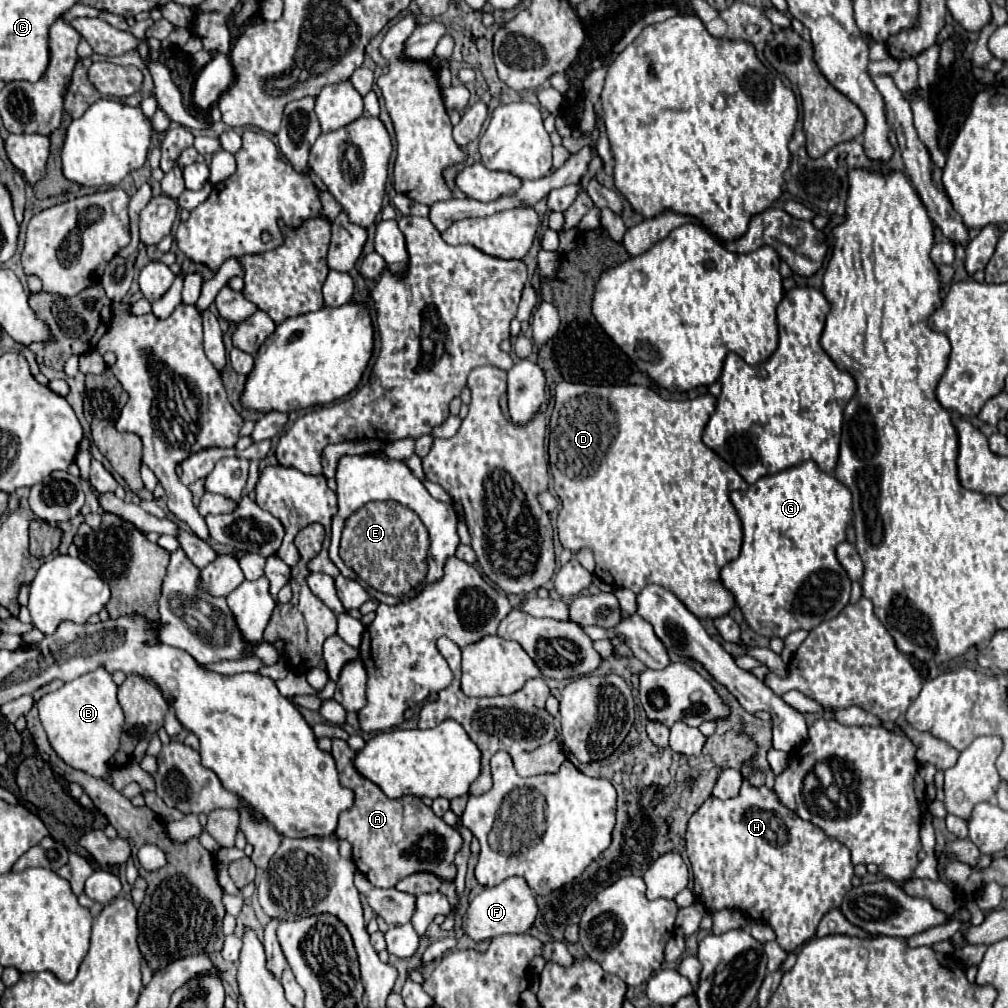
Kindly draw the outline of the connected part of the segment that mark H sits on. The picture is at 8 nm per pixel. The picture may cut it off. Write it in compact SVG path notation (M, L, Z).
M748 779L742 781L740 793L734 799L722 801L718 797L708 797L698 811L694 811L686 829L686 853L694 869L696 899L712 911L728 907L742 911L752 921L766 921L776 933L776 943L786 953L798 951L810 941L820 919L830 909L840 907L842 897L852 889L854 865L848 847L784 807L772 789L766 785L752 787Z

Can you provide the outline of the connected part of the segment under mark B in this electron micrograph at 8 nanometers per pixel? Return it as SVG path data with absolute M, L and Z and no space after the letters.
M104 667L92 673L80 675L74 681L64 683L60 689L46 693L38 703L40 723L48 735L50 747L70 767L84 771L92 777L104 779L110 771L110 759L118 749L120 733L123 733L124 714L116 699L116 683Z

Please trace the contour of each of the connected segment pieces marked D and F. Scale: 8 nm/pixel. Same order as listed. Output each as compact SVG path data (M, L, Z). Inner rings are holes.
M558 383L556 385L556 405L550 419L550 473L554 477L554 489L558 497L562 495L562 511L558 515L558 535L562 547L578 551L582 547L592 549L596 559L594 575L612 587L626 587L640 593L646 585L656 583L672 591L696 617L716 619L726 615L734 605L734 595L722 585L720 569L740 555L742 547L742 523L734 505L730 503L730 489L736 481L742 487L742 477L734 467L730 467L722 457L718 457L710 447L702 443L704 427L715 411L714 397L710 394L699 396L694 401L666 401L656 391L640 385L584 385L584 383Z
M508 877L496 887L484 887L468 905L462 917L462 931L474 941L492 939L500 933L526 933L538 913L536 895L522 877Z

